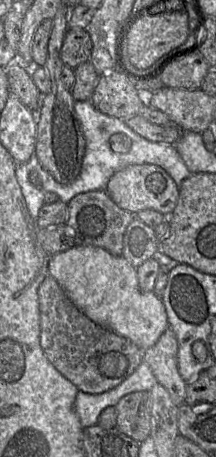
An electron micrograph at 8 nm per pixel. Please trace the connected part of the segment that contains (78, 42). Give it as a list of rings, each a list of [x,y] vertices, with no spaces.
[[[69,28],[62,44],[61,60],[64,65],[75,69],[89,61],[92,47],[92,41],[86,29]]]

